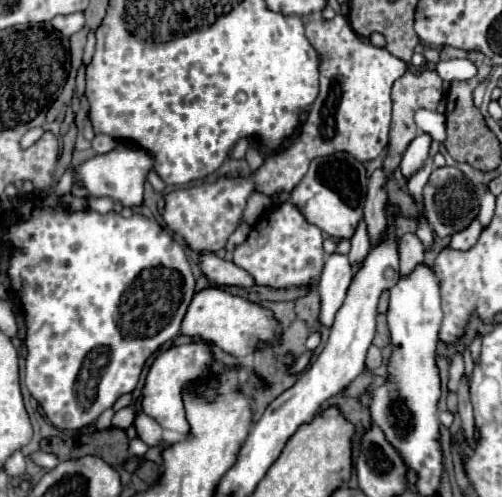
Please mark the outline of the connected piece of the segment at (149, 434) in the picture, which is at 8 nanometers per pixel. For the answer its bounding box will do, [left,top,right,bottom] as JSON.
[135,413,163,447]

